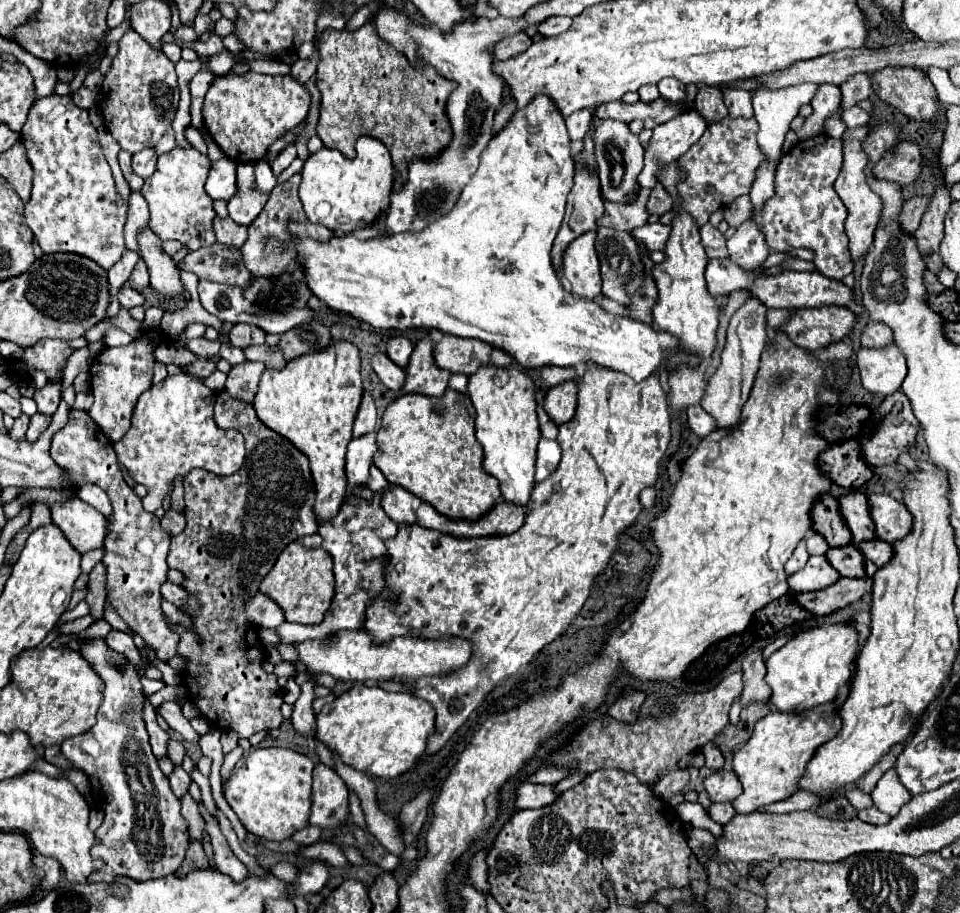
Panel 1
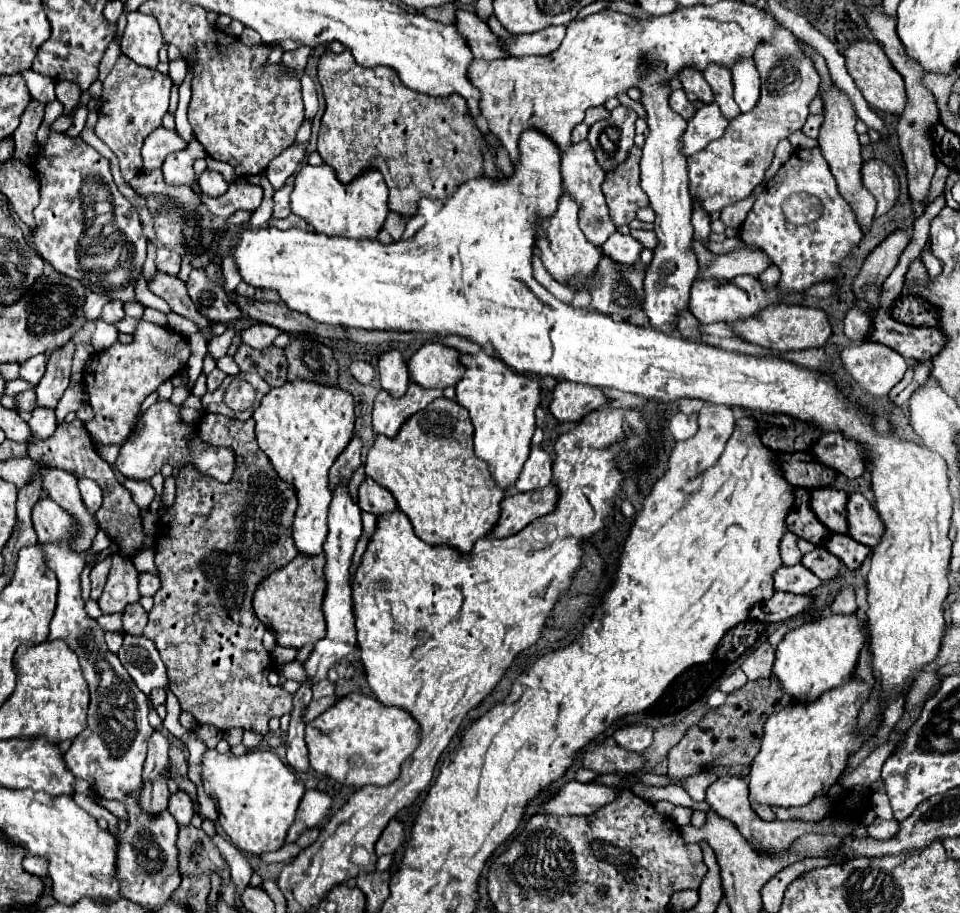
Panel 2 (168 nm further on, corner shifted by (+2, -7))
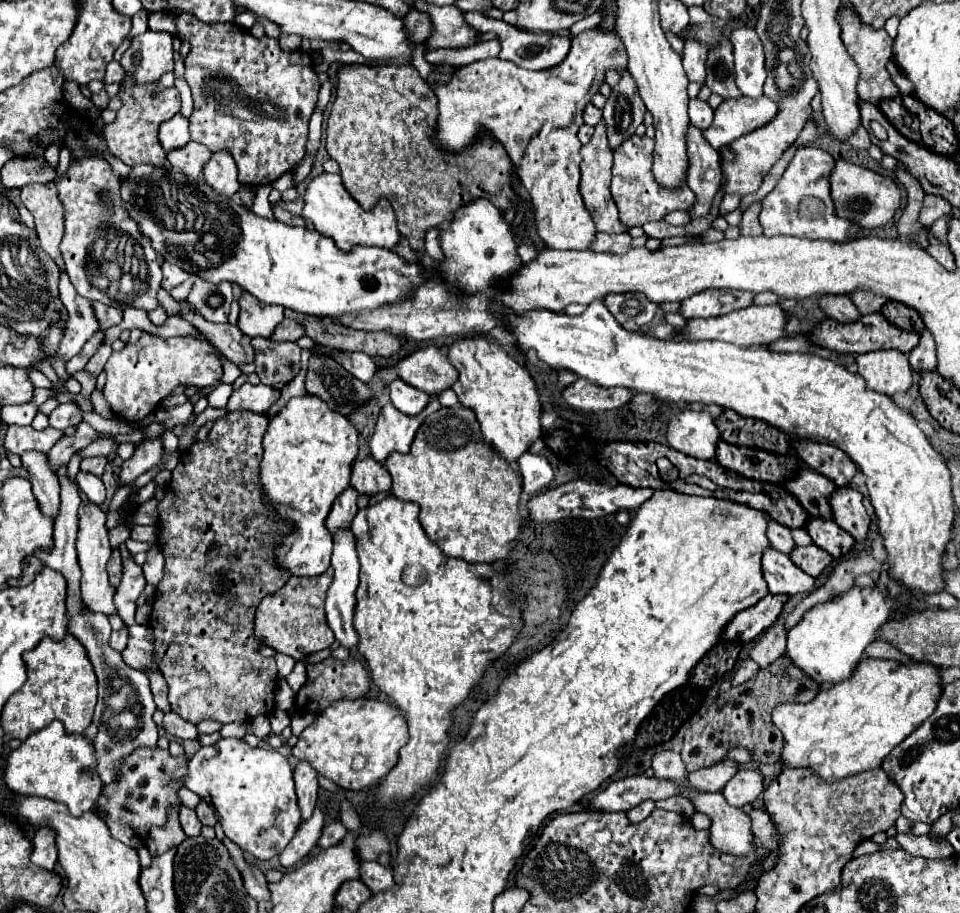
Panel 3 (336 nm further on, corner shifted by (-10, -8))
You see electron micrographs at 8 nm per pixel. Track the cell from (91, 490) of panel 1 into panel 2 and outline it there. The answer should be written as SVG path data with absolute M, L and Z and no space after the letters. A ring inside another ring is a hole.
M80 479L78 489L82 493L82 499L84 499L84 505L88 507L88 511L96 513L102 505L102 489L98 487L98 483L92 479Z

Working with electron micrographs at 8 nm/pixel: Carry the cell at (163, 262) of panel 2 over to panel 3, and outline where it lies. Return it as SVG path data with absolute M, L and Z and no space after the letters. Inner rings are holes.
M162 262L162 272L164 272L164 280L162 280L162 288L164 290L172 290L176 288L178 284L182 284L184 280L190 278L190 274L186 270L182 270L180 266L176 264L170 264L170 262Z

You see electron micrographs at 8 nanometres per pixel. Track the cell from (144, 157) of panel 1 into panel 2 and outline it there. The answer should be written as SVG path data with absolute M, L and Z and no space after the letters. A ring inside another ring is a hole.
M160 127L158 131L150 133L150 137L146 137L144 147L142 147L142 159L144 159L144 169L158 169L166 155L184 149L186 143L178 137L178 133L174 129L164 129Z

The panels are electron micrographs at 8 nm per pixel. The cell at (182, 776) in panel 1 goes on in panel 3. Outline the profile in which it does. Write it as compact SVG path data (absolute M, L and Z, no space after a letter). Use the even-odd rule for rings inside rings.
M180 806L180 824L182 824L182 830L186 832L186 836L198 836L200 834L200 820L196 816L196 812L188 806Z

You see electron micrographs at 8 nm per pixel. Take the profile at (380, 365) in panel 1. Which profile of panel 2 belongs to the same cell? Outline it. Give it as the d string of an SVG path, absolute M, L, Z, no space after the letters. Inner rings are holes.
M354 361L354 363L350 363L348 371L360 383L370 383L374 379L374 367L370 363L366 363L366 361Z

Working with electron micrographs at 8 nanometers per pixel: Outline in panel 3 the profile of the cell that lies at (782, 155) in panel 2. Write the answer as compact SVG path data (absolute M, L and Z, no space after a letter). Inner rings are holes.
M760 202L750 204L750 208L744 212L744 218L742 218L742 222L740 222L740 232L742 232L744 236L762 234L762 226L760 226L758 214L760 214Z

